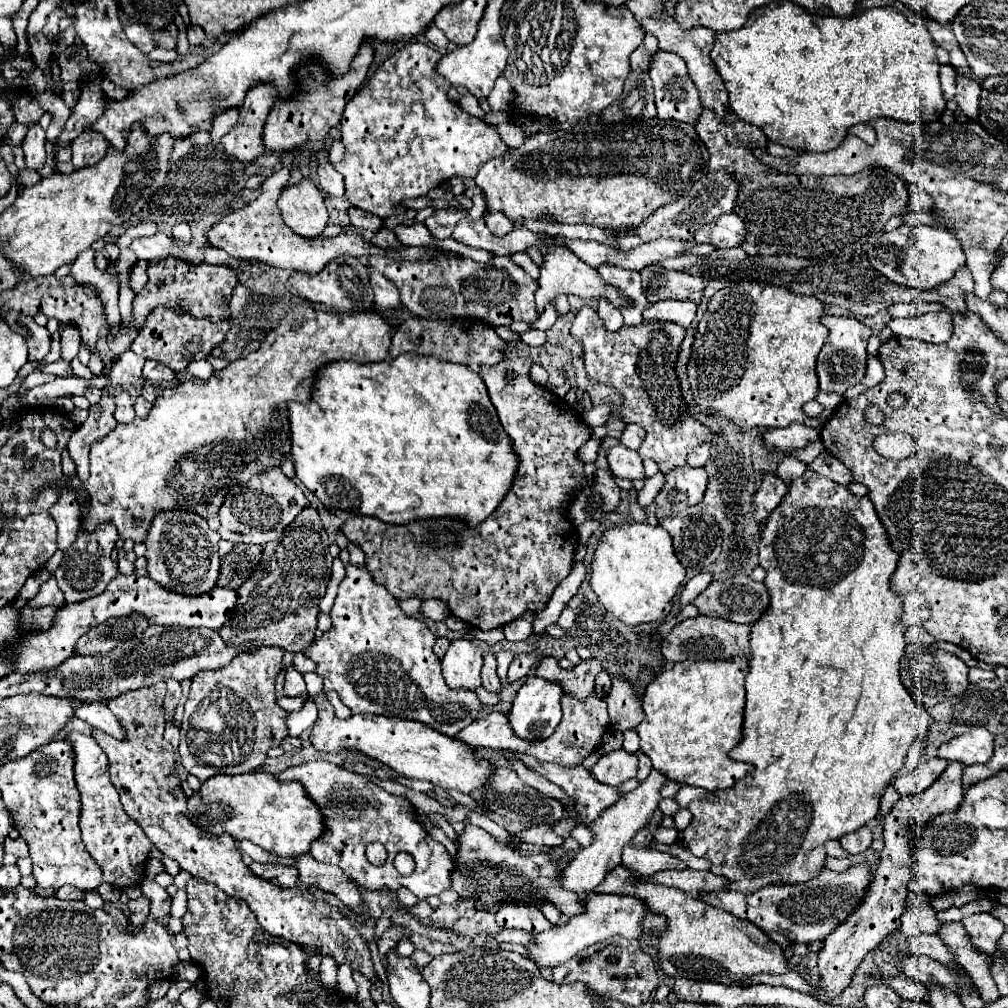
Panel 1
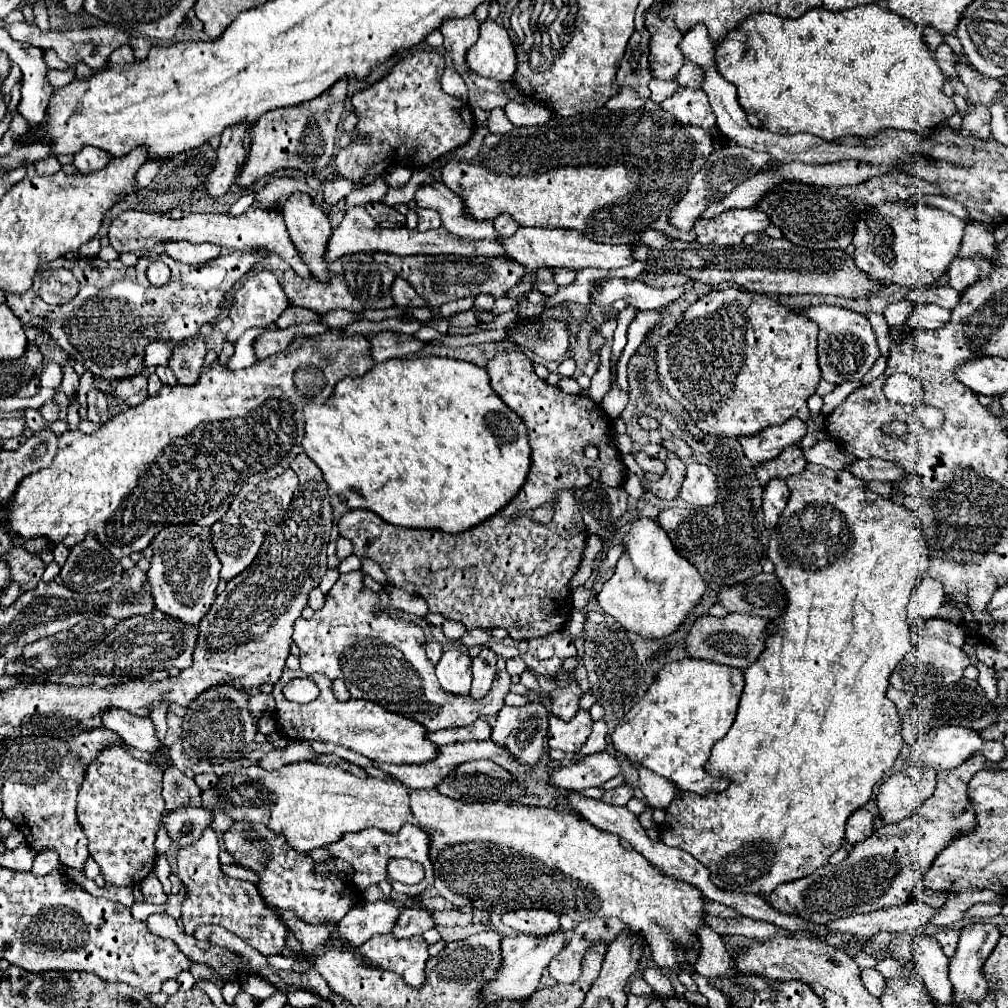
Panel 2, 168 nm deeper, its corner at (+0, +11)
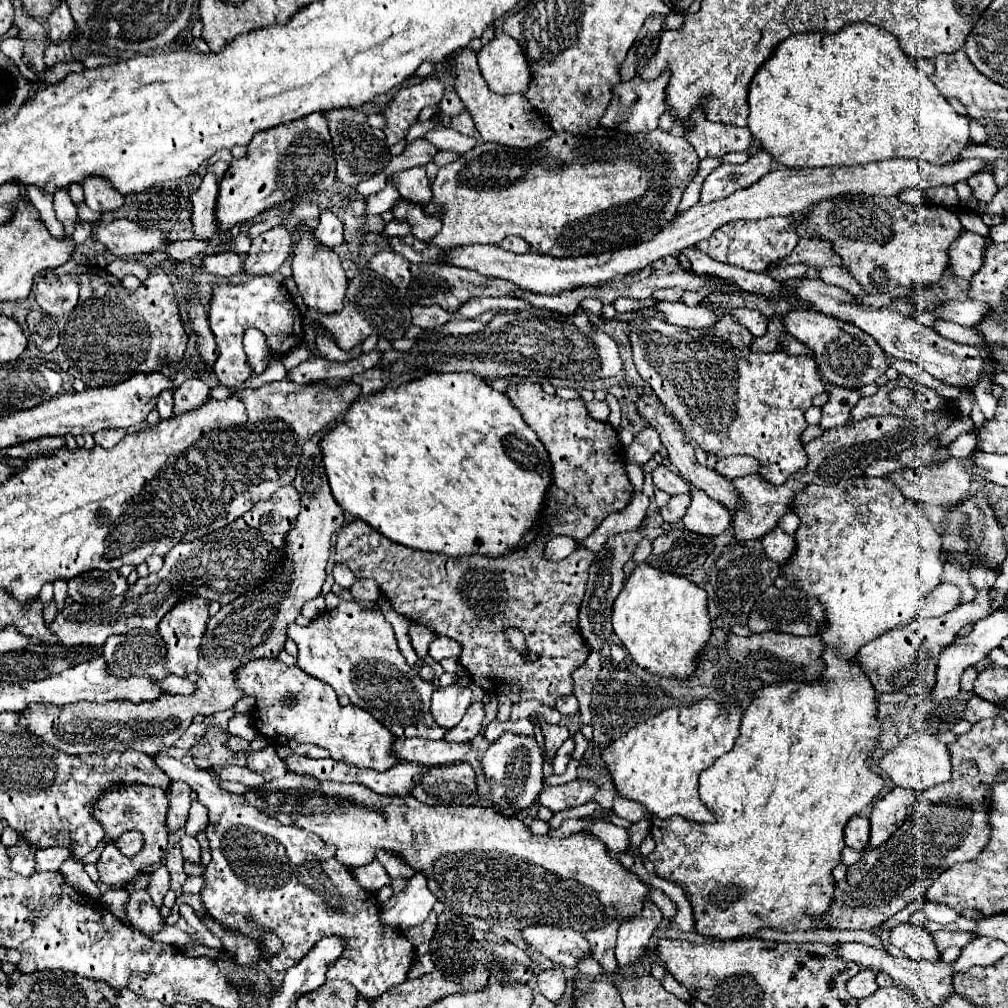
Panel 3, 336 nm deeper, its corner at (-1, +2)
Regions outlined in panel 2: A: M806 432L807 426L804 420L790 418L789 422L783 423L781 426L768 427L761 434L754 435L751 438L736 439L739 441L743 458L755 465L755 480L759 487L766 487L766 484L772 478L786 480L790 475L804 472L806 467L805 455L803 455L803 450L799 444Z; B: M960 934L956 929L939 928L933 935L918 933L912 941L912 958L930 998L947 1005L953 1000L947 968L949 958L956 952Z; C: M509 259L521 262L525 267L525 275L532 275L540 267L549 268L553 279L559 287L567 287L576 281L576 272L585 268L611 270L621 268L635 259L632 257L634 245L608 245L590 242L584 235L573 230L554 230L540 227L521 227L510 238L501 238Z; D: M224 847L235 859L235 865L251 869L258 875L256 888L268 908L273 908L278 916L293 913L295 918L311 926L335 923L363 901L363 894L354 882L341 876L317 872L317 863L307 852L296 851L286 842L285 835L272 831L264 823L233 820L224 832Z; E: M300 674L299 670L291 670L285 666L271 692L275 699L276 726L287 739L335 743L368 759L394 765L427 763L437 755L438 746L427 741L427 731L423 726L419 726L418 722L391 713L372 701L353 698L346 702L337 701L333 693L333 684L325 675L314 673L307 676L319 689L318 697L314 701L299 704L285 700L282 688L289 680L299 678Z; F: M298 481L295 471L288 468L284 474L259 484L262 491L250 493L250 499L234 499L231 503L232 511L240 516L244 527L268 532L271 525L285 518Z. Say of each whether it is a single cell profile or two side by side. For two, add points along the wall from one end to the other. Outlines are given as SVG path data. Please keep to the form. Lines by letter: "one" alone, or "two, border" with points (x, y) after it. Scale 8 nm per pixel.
A: two, border (798, 444), (789, 444), (773, 458), (755, 466)
B: two, border (933, 935), (933, 938), (948, 958)
C: two, border (549, 268), (552, 266), (565, 266), (576, 271)
D: one
E: one
F: one

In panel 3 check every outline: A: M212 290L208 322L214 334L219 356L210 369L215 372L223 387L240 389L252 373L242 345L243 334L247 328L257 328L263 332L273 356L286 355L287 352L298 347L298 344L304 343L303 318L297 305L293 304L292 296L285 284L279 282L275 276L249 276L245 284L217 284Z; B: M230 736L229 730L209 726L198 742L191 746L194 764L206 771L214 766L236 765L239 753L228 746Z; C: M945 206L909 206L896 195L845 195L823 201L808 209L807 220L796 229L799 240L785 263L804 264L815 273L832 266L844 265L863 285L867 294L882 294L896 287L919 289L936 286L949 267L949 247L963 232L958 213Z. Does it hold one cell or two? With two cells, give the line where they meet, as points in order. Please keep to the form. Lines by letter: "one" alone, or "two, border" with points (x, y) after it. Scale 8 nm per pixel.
A: one
B: one
C: two, border (800, 237), (805, 235), (826, 239), (839, 256), (842, 264)

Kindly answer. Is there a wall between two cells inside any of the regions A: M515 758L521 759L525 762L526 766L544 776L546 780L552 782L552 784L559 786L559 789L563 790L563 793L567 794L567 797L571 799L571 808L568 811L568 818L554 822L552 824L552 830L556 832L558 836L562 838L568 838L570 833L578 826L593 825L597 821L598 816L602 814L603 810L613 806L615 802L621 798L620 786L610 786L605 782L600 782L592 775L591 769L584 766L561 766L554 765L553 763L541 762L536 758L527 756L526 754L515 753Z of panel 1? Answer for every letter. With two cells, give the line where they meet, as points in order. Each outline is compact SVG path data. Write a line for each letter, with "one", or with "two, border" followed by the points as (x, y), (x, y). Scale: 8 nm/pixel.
A: one

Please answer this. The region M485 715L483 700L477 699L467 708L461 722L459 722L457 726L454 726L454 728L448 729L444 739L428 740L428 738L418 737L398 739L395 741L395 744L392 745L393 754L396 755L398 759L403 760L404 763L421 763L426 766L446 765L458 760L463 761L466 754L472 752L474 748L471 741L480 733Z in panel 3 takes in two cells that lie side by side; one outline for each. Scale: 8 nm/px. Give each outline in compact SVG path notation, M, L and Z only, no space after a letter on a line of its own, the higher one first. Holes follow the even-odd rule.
M477 699L473 701L465 711L461 722L454 728L448 729L444 740L452 743L471 742L480 733L485 715L483 700Z
M402 738L392 745L393 754L404 763L421 763L426 766L446 765L463 761L472 752L473 743L452 743L448 740L428 738Z

